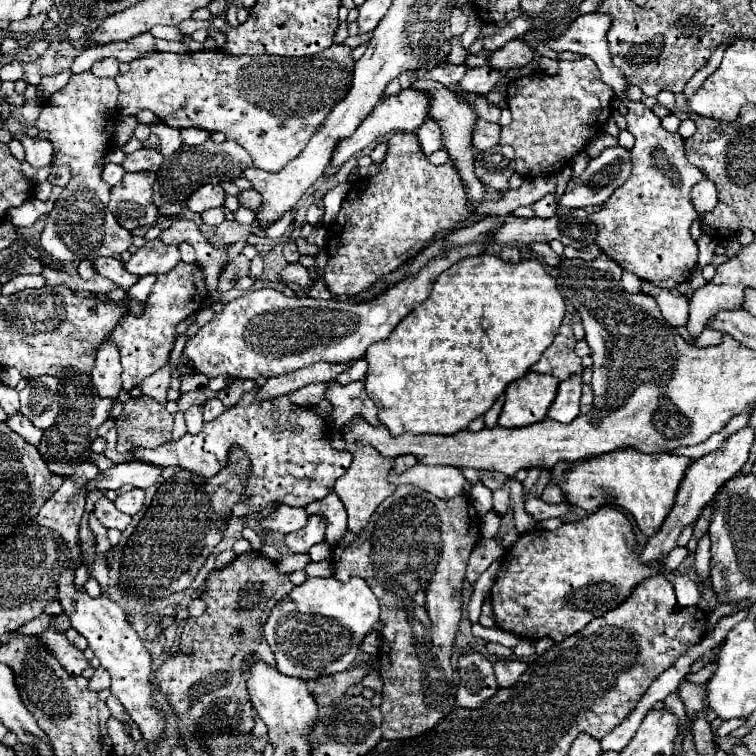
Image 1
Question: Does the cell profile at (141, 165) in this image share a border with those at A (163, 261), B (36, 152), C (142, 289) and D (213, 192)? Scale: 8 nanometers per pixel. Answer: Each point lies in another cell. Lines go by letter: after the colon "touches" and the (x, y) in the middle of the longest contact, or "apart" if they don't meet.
A: apart
B: apart
C: apart
D: apart

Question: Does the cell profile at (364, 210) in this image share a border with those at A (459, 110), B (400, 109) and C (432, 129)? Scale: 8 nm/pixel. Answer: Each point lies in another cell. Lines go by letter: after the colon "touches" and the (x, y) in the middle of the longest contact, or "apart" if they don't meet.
A: touches (461, 178)
B: touches (401, 131)
C: touches (420, 145)

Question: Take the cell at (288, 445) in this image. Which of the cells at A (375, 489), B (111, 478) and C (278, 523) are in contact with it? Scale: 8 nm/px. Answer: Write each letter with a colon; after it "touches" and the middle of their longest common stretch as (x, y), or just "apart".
A: touches (346, 470)
B: touches (150, 463)
C: touches (290, 505)

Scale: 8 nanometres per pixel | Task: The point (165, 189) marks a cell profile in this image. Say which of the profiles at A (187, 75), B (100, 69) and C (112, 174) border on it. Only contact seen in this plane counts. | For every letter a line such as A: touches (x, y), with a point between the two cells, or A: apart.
A: touches (244, 149)
B: apart
C: apart

